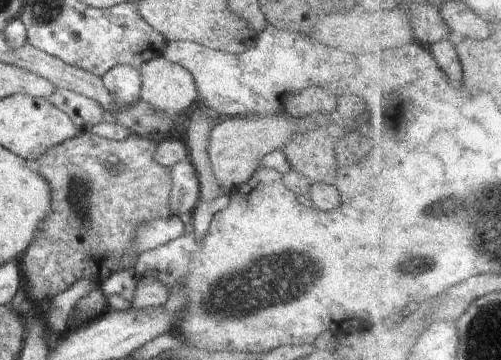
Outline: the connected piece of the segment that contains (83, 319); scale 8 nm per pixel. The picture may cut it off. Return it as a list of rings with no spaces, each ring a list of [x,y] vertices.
[[[99,286],[76,302],[76,306],[72,308],[67,321],[67,332],[86,324],[92,318],[102,316],[108,310],[106,295]]]

